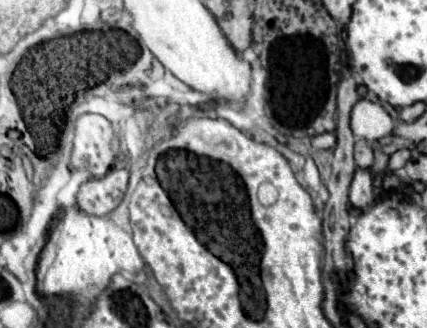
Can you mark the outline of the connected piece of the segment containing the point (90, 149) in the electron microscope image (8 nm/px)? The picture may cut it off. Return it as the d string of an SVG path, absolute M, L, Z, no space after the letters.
M82 114L76 120L72 154L82 154L92 162L92 178L102 178L114 162L114 130L112 124L100 114Z

